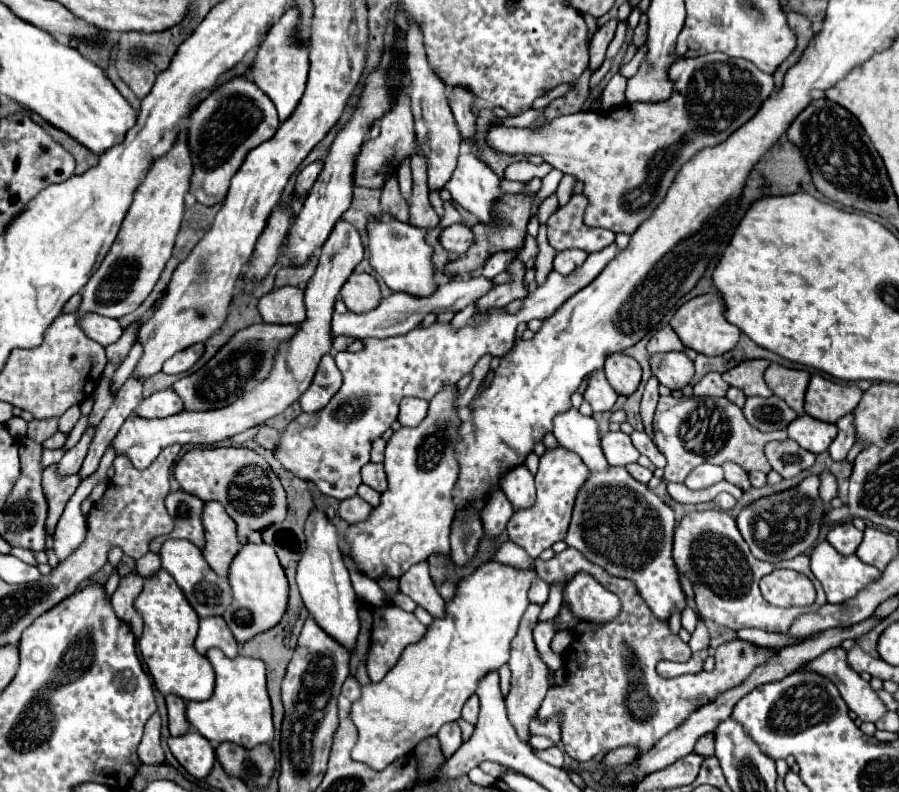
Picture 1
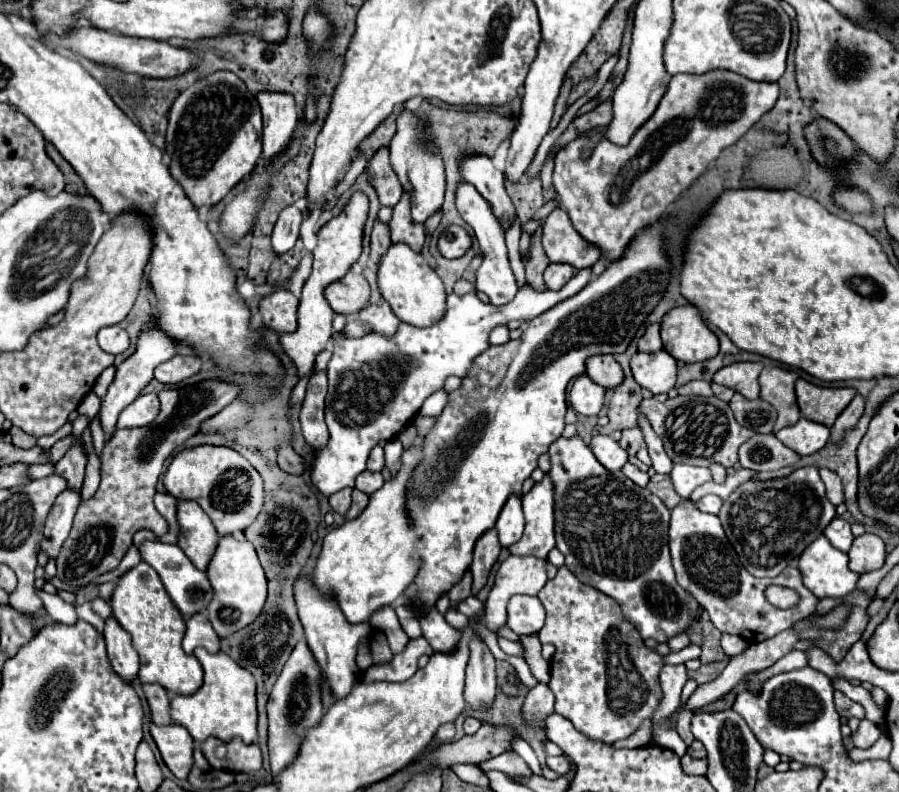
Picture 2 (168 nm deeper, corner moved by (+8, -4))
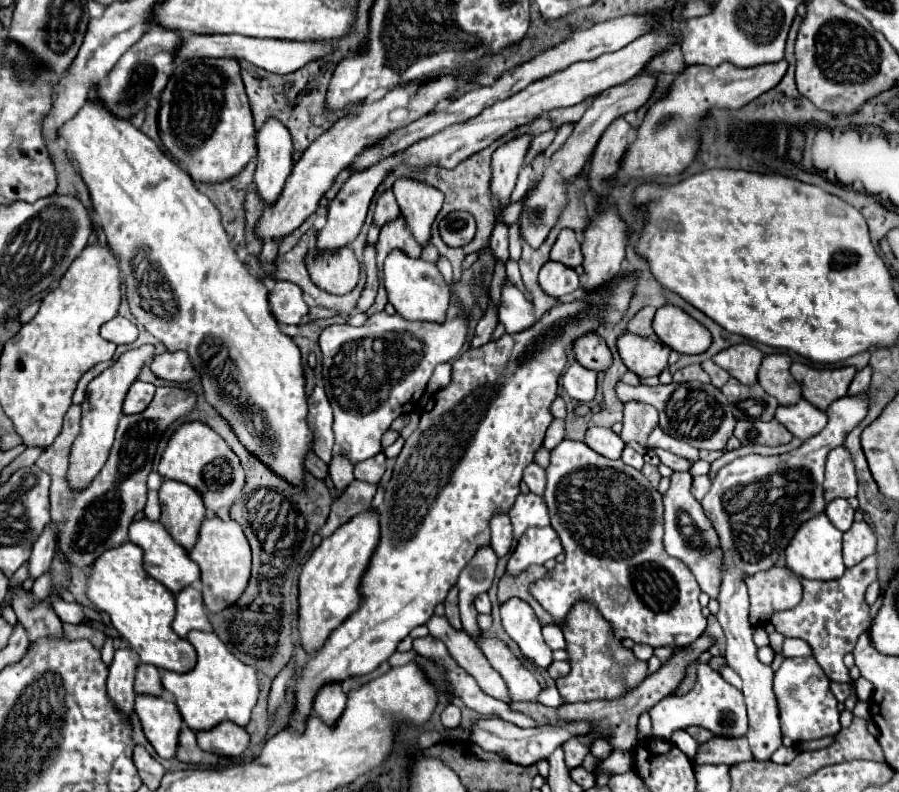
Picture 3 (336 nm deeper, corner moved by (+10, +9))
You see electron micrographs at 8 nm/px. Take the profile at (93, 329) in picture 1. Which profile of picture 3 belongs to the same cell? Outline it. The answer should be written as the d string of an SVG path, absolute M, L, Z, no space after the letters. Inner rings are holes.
M117 315L101 327L101 337L113 341L115 345L129 345L137 339L137 327L129 319Z

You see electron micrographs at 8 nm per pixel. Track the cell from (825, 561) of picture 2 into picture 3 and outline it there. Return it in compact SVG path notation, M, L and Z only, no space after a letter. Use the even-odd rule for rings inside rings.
M817 513L811 519L807 519L801 529L795 531L793 539L789 541L785 549L785 559L787 567L793 569L795 573L807 577L807 579L819 579L819 581L831 581L841 577L845 571L843 559L841 559L841 531L829 521L825 513Z

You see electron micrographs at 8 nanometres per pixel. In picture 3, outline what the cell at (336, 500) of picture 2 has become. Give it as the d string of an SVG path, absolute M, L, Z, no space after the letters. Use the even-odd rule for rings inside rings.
M335 455L333 461L329 463L329 471L331 471L331 481L335 483L337 489L347 487L355 477L353 477L353 463L349 463L349 459L345 455Z

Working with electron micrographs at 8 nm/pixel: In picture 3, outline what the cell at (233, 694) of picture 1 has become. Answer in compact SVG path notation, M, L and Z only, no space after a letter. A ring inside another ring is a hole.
M189 631L187 641L197 651L197 665L181 675L173 671L163 671L161 675L161 683L175 697L177 709L187 727L193 731L211 729L225 719L237 723L239 727L245 727L259 695L255 669L237 661L237 657L233 657L233 653L225 649L225 643L215 633Z

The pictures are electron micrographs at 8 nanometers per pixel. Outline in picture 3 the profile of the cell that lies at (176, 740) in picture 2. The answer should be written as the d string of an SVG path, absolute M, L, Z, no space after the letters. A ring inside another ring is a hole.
M135 695L135 713L157 755L161 759L173 759L173 749L177 749L177 733L183 725L175 703L155 695Z

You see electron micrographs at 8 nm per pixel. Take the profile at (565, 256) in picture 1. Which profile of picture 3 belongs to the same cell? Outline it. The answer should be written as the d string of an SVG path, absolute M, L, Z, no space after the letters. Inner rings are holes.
M547 261L539 271L539 285L547 295L559 299L579 287L579 275L561 263Z

